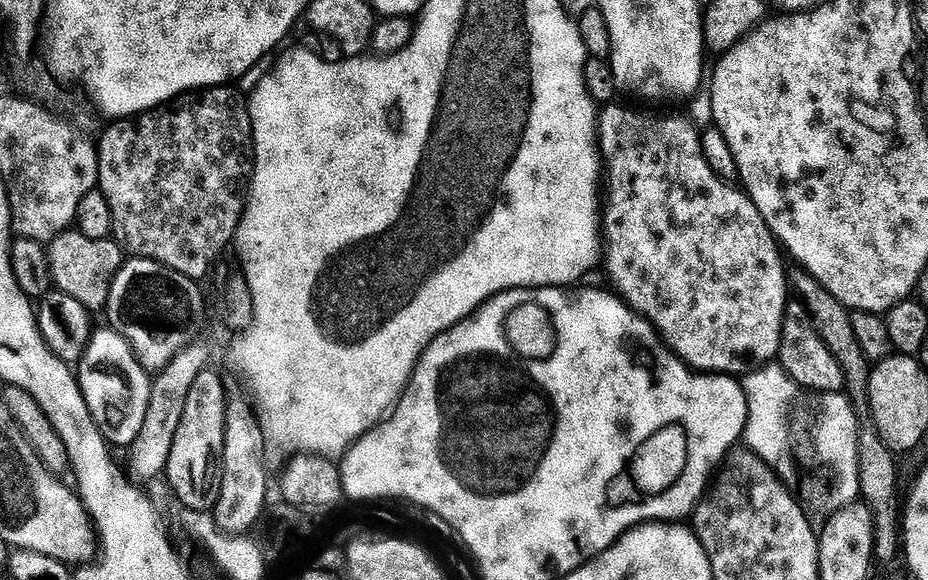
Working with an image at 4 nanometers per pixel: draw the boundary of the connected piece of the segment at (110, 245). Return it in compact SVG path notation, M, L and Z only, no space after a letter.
M69 230L57 236L46 249L51 283L56 283L60 287L57 289L63 295L74 298L74 302L82 302L82 306L88 309L89 313L103 313L108 307L114 278L126 259L115 239L86 238L86 234Z

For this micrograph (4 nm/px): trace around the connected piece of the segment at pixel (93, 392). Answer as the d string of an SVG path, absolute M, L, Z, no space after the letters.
M101 327L88 341L88 349L78 365L80 389L92 421L100 428L100 433L109 445L130 446L138 438L150 405L153 377L142 367L134 350L111 328Z

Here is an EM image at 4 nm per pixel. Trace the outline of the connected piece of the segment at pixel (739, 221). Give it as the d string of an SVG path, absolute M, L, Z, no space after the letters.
M613 102L598 116L598 147L606 164L606 209L603 217L606 239L606 264L612 275L611 287L622 297L634 312L647 318L652 327L660 333L660 339L693 370L705 374L744 374L753 366L763 366L775 361L780 354L780 335L784 325L784 310L790 299L790 276L784 272L784 260L780 257L781 245L762 218L758 206L748 197L748 193L731 183L725 182L710 170L704 151L700 145L701 133L688 120L668 116L665 120L648 120L632 108L623 108L620 102Z

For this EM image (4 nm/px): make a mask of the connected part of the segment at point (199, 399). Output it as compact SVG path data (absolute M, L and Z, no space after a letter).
M205 370L198 374L190 394L187 395L186 408L177 433L174 434L173 448L170 450L166 469L168 484L184 508L212 512L216 507L218 494L222 490L224 423L229 401L230 395L224 389L224 380L218 373Z

